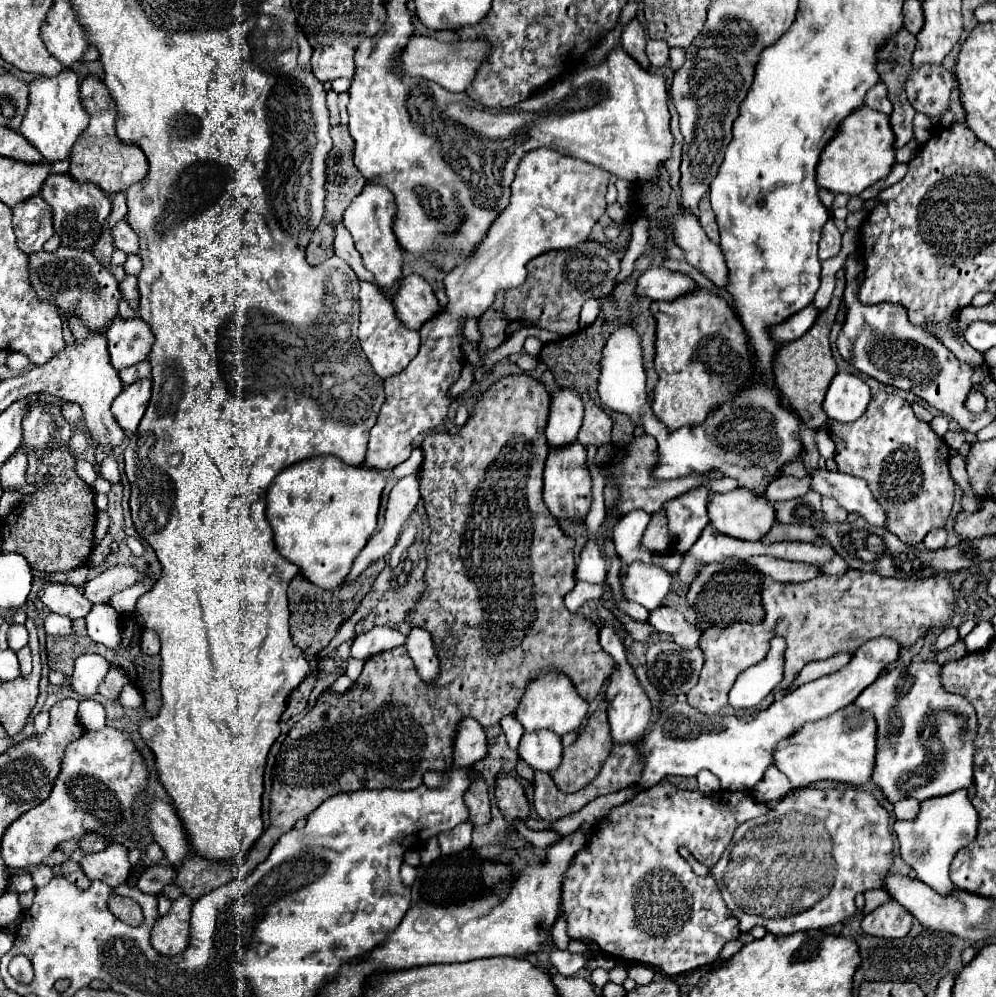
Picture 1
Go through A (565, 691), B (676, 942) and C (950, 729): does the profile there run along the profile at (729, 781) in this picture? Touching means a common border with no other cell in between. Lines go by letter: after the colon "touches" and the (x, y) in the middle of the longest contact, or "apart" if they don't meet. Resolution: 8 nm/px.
A: apart
B: touches (735, 790)
C: touches (872, 682)

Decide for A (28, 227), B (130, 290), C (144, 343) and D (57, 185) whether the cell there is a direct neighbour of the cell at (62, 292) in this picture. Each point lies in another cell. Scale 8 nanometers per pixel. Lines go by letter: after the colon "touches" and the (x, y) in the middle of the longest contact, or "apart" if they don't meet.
A: touches (36, 252)
B: touches (119, 289)
C: touches (109, 322)
D: touches (75, 247)

